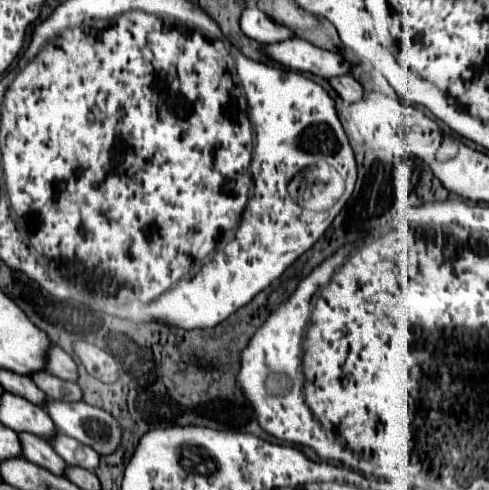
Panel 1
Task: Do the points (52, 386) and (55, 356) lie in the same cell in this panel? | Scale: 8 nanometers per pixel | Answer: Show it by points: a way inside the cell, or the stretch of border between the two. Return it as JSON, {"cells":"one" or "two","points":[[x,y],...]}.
{"cells":"two","points":[[45,370],[48,373],[55,375],[56,377],[64,379],[64,381],[76,382]]}

